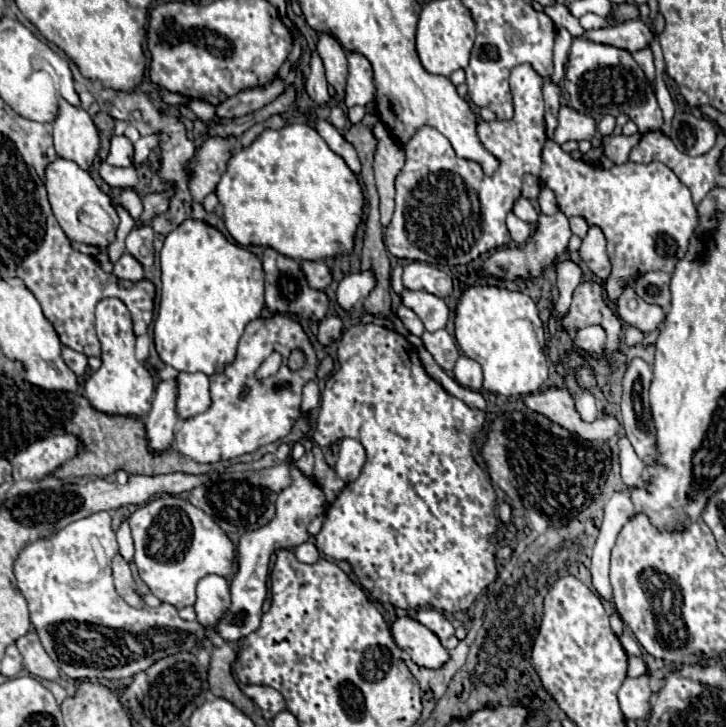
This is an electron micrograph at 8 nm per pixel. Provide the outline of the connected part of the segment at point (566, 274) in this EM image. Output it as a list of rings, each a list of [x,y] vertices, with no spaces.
[[[561,261],[557,263],[557,285],[559,285],[559,301],[557,301],[557,315],[563,319],[569,313],[571,295],[575,287],[583,281],[583,273],[577,263]]]

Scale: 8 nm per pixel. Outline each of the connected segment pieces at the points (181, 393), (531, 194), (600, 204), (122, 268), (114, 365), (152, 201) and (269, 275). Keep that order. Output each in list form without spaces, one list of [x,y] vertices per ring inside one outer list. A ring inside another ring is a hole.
[[[179,373],[177,375],[177,415],[189,419],[203,413],[209,405],[209,377],[203,373]]]
[[[527,175],[523,179],[523,197],[533,201],[533,199],[537,199],[539,193],[541,193],[541,179],[535,175]]]
[[[551,139],[543,147],[543,183],[555,193],[559,209],[567,217],[583,217],[589,227],[597,225],[607,239],[607,255],[611,261],[609,281],[613,283],[629,283],[647,271],[665,271],[673,273],[675,263],[685,255],[691,233],[697,225],[697,209],[691,199],[689,189],[677,179],[677,175],[663,163],[647,163],[639,165],[627,161],[623,165],[613,165],[611,169],[603,169],[599,165],[591,165],[585,161],[573,161],[569,153],[565,153]]]
[[[125,251],[125,253],[119,257],[119,261],[115,263],[113,273],[115,273],[119,279],[141,281],[141,279],[143,279],[143,265],[141,265],[131,253]]]
[[[119,299],[99,301],[97,309],[95,309],[95,327],[97,327],[97,337],[99,337],[101,349],[103,349],[103,353],[101,353],[103,365],[99,371],[95,371],[87,379],[85,397],[89,399],[93,409],[103,411],[107,415],[143,419],[151,409],[155,385],[153,385],[153,377],[149,375],[149,371],[133,355],[135,335],[133,335],[129,309]]]
[[[167,189],[163,193],[151,193],[143,199],[143,205],[145,205],[145,211],[141,215],[141,219],[137,221],[137,225],[147,225],[155,215],[159,213],[165,213],[167,211],[167,201],[169,197],[173,195],[173,189]]]
[[[265,249],[263,255],[263,271],[265,271],[265,303],[269,311],[275,313],[293,313],[293,315],[303,315],[307,319],[323,319],[329,311],[329,299],[323,291],[315,291],[307,285],[301,265],[295,259],[289,259],[273,249]]]

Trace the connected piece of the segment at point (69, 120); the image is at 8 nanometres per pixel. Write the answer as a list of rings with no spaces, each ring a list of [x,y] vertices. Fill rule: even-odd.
[[[59,99],[59,113],[53,121],[53,139],[59,157],[75,161],[85,171],[93,165],[99,149],[99,135],[85,109]]]

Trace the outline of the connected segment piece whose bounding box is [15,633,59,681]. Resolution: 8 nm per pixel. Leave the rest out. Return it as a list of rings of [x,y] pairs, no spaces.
[[[27,633],[15,641],[21,657],[23,657],[23,669],[39,679],[55,681],[59,677],[59,669],[55,669],[53,661],[47,657],[43,645],[39,645],[39,637],[35,633]]]

